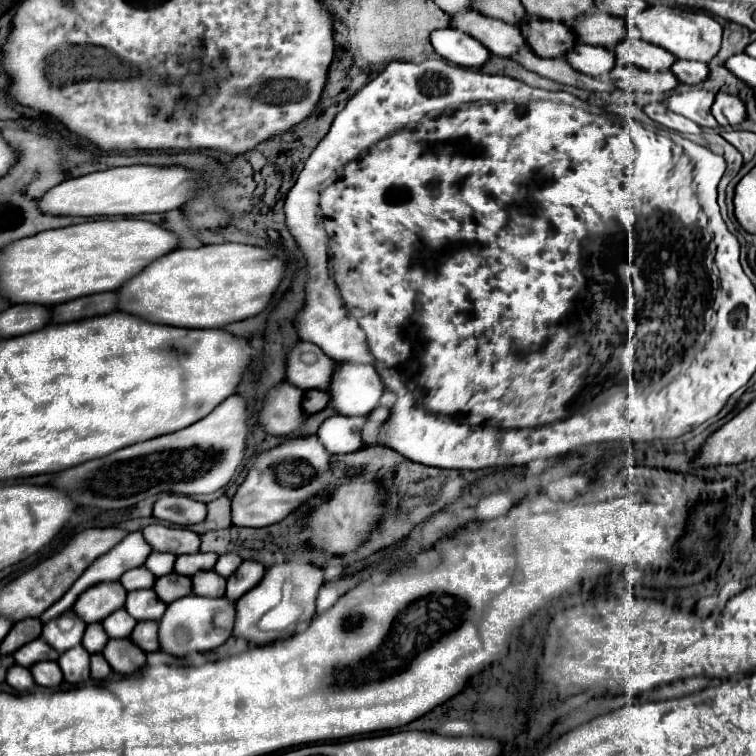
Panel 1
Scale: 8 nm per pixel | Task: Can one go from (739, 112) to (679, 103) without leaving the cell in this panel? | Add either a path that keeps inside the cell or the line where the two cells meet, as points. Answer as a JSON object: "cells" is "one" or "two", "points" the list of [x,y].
{"cells":"two","points":[[716,95],[715,103],[712,107],[712,115],[715,117],[715,120],[719,122],[721,128]]}

